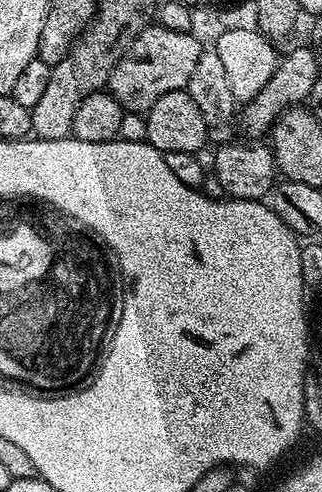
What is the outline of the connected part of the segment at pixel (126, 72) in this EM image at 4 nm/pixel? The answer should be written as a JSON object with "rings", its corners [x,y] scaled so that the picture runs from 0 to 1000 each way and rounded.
{"rings":[[[488,49],[460,51],[453,61],[422,73],[419,85],[398,96],[391,110],[357,130],[335,169],[339,191],[373,209],[382,226],[450,234],[453,226],[472,220],[472,211],[497,203],[497,195],[522,195],[522,187],[581,181],[596,146],[606,144],[612,124],[634,104],[630,89],[615,87],[602,75],[599,67],[534,65]]]}

